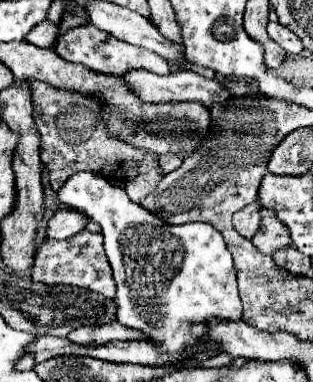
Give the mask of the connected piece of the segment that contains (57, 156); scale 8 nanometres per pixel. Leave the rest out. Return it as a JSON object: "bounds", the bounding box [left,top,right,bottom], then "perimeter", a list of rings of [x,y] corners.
{"bounds":[31,81,159,201],"perimeter":[[[43,81],[31,83],[33,101],[33,121],[41,135],[41,161],[49,167],[51,189],[63,187],[67,177],[77,171],[93,171],[105,177],[127,179],[127,195],[131,201],[141,201],[159,183],[157,155],[135,149],[117,137],[111,137],[99,117],[99,103],[93,97],[83,97],[79,93],[67,93],[65,89],[55,89]]]}

